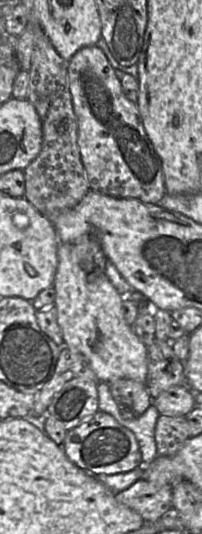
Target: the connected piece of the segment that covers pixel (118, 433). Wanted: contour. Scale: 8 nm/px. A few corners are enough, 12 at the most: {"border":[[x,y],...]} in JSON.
{"border":[[100,410],[67,431],[71,462],[95,476],[144,466],[134,433]]}

